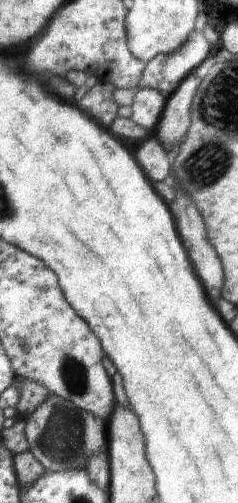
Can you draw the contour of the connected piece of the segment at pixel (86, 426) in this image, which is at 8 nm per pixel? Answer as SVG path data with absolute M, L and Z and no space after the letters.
M54 393L25 419L24 432L30 445L29 451L48 473L86 470L89 458L106 449L107 433L103 422Z

